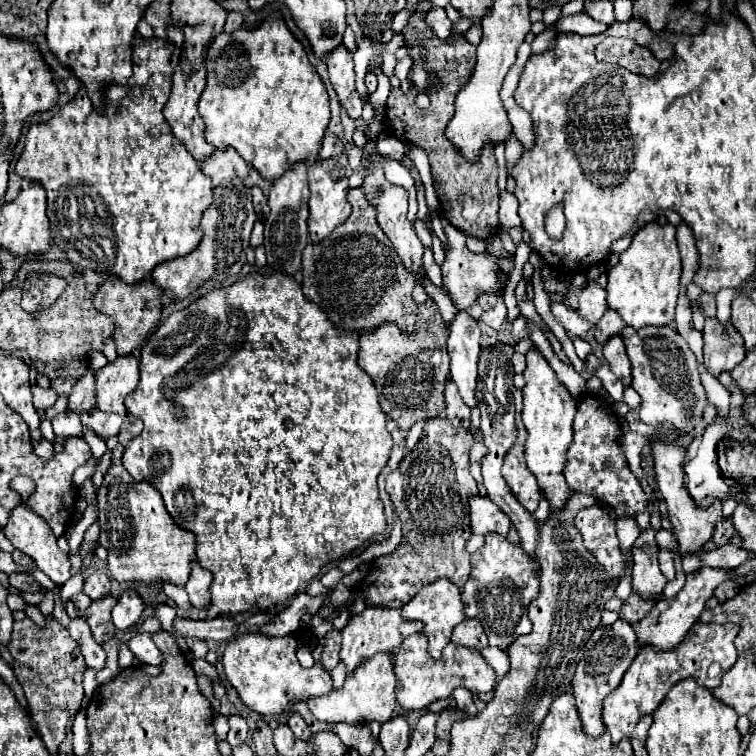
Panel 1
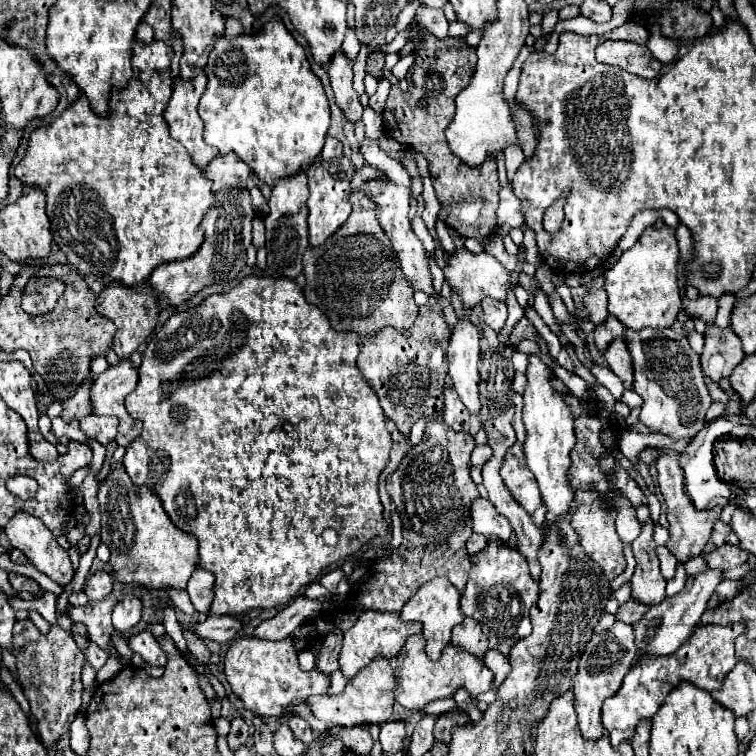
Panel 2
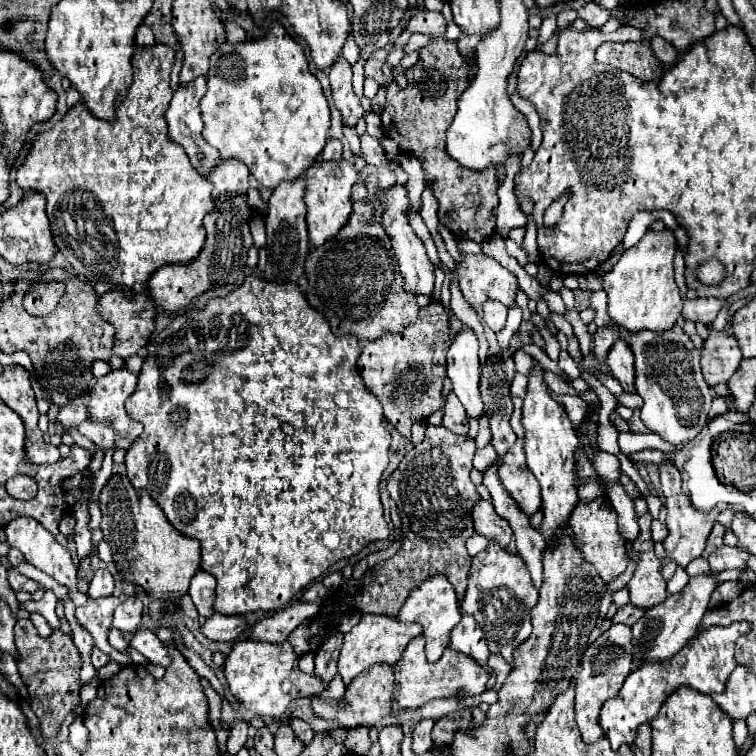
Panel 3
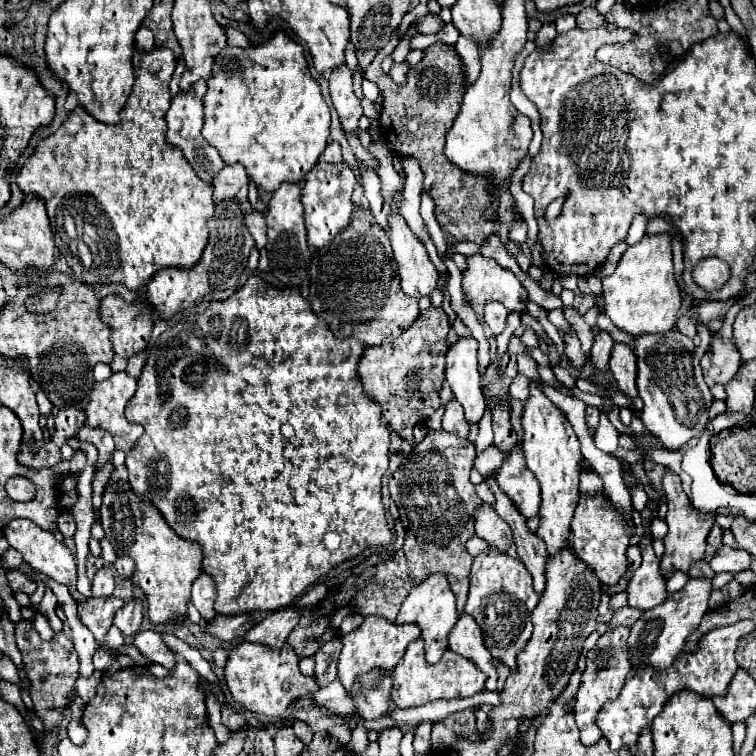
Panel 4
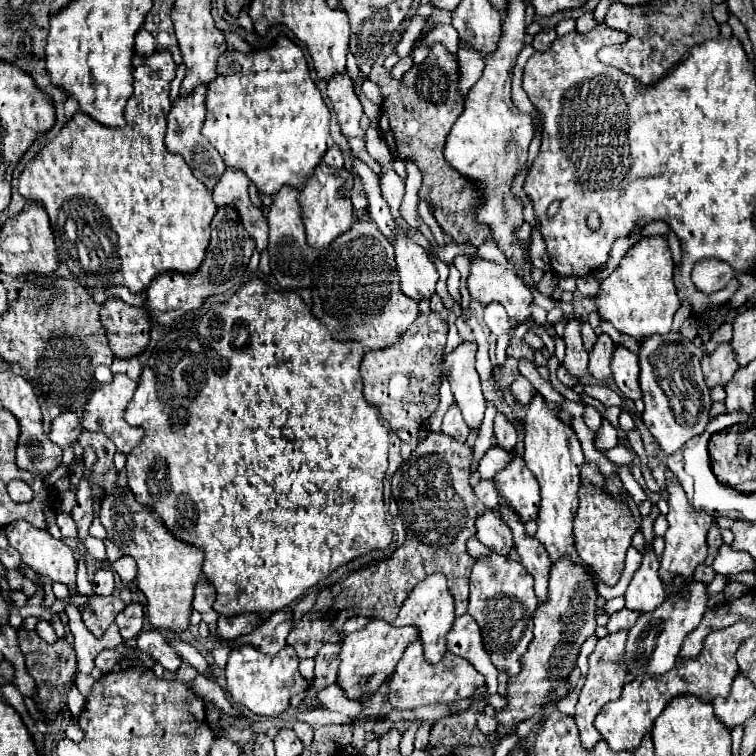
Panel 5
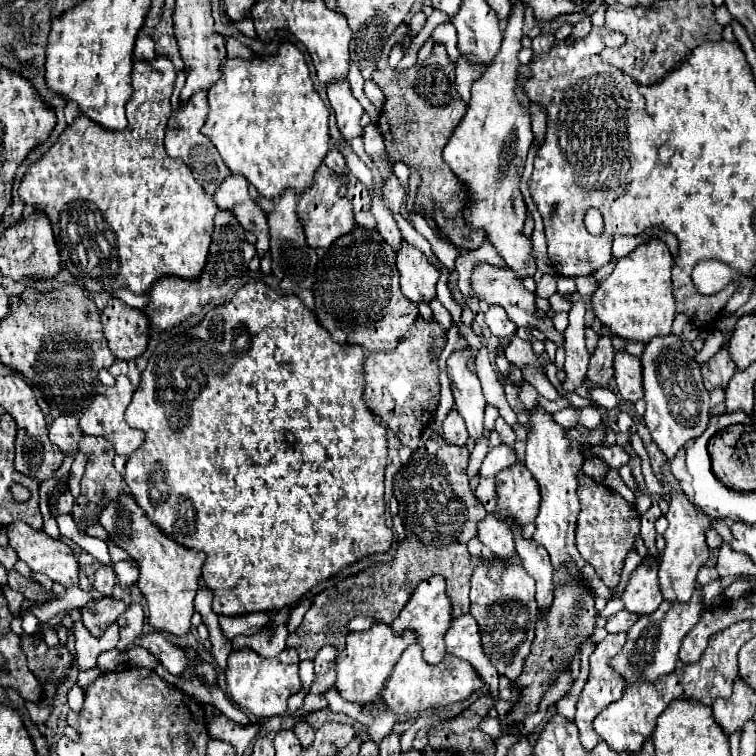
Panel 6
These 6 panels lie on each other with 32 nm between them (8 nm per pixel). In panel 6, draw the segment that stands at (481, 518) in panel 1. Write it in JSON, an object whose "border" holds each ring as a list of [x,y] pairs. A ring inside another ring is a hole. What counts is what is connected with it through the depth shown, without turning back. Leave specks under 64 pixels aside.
{"border":[[[488,514],[482,522],[478,522],[478,538],[492,550],[494,556],[500,560],[510,560],[516,550],[514,550],[514,536],[504,522],[496,520],[494,514]]]}

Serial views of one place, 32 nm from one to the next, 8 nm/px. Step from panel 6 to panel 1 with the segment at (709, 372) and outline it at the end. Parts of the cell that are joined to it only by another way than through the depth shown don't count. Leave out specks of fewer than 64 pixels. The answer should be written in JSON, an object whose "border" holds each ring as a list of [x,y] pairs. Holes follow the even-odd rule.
{"border":[[[708,318],[702,334],[704,366],[714,378],[718,378],[722,372],[732,372],[732,368],[746,358],[744,340],[732,322],[722,326],[716,318]]]}

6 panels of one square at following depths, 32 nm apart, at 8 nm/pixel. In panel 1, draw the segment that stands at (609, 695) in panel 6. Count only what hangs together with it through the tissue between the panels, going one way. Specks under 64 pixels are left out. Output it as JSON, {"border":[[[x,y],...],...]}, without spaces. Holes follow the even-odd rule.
{"border":[[[616,620],[608,628],[598,628],[590,636],[588,644],[584,646],[584,654],[580,658],[576,674],[572,678],[572,692],[576,698],[576,710],[578,710],[584,734],[598,738],[604,732],[604,722],[602,722],[602,714],[600,714],[602,712],[602,700],[612,690],[618,688],[624,672],[630,668],[636,654],[638,654],[638,646],[636,646],[634,628],[624,620]]]}

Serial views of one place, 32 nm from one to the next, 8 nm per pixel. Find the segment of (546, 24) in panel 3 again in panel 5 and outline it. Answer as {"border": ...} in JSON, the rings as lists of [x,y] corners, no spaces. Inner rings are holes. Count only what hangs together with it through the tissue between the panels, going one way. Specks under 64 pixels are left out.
{"border":[[[542,30],[540,34],[534,36],[532,46],[534,46],[536,52],[548,52],[548,48],[552,46],[554,40],[556,40],[556,32],[554,30]]]}

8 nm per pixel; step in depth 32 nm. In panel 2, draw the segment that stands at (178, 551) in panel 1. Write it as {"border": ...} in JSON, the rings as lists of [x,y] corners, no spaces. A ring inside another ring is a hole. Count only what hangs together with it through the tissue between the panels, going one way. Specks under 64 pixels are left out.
{"border":[[[112,470],[98,490],[102,512],[102,542],[110,548],[110,564],[120,582],[142,584],[148,590],[186,590],[188,578],[198,566],[198,540],[176,526],[166,516],[160,500],[150,488],[134,490],[124,470]]]}

